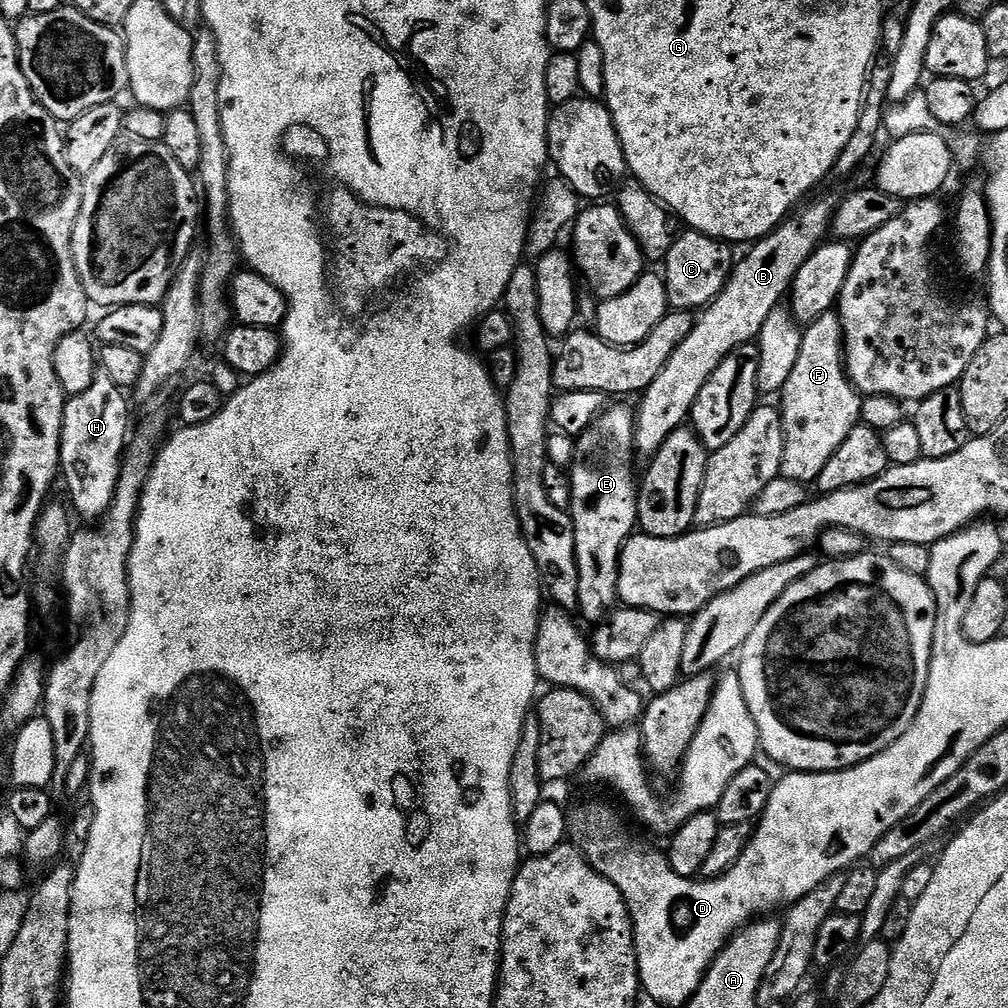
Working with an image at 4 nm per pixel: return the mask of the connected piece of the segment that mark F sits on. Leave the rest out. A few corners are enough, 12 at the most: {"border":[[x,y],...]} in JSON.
{"border":[[835,311],[779,393],[780,475],[811,485],[860,420]]}

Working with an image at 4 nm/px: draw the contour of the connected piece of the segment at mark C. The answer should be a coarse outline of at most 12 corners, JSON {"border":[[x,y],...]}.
{"border":[[684,230],[662,261],[669,305],[703,310],[732,274],[733,249]]}

